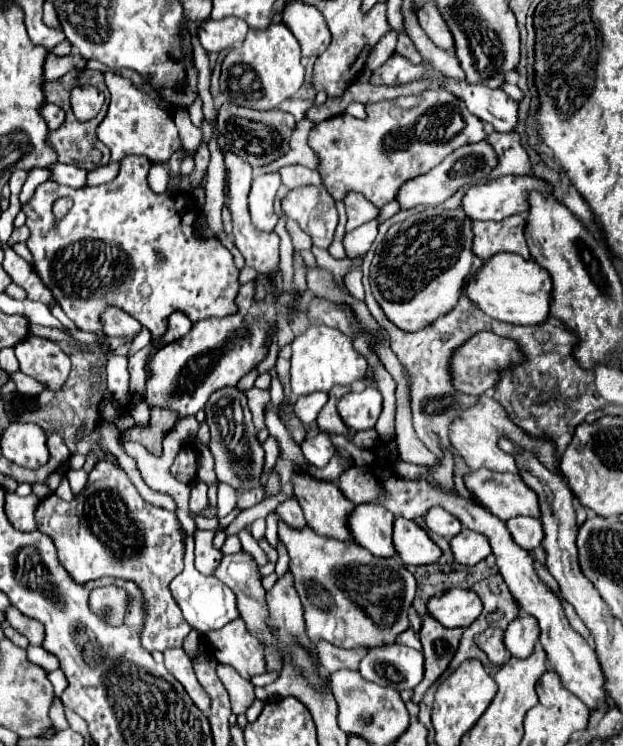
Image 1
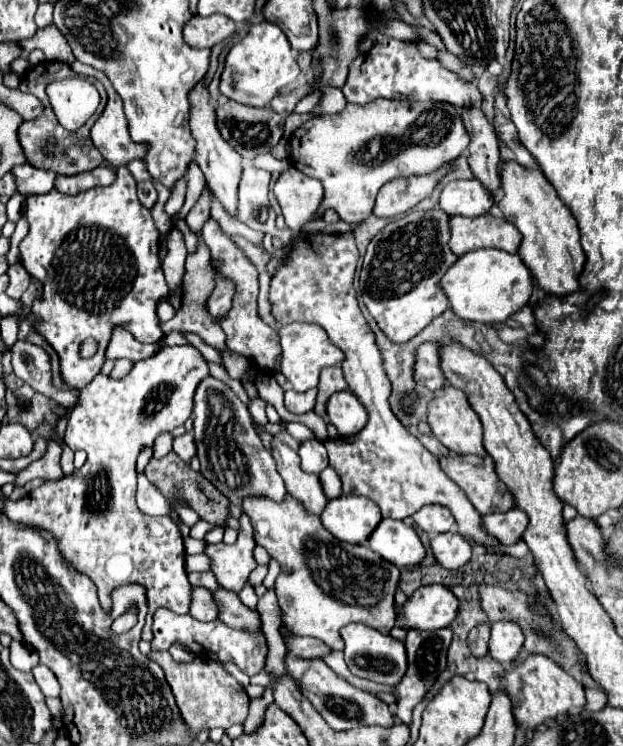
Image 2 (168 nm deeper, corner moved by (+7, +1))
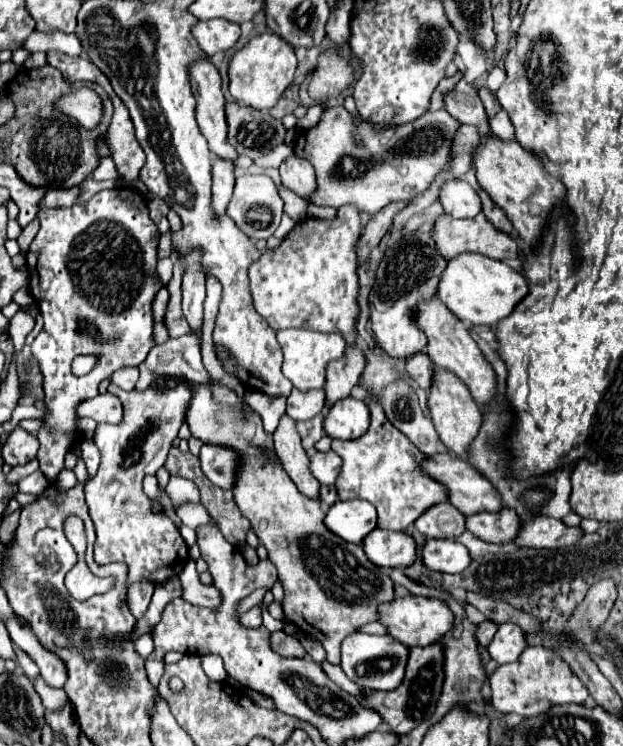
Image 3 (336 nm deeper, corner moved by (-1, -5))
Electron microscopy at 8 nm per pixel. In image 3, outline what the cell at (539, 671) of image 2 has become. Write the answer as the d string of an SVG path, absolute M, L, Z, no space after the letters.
M527 647L515 663L499 665L489 675L491 687L491 705L499 713L517 713L521 717L533 717L545 713L551 705L565 703L585 703L589 693L581 679L569 669L559 653L547 647Z

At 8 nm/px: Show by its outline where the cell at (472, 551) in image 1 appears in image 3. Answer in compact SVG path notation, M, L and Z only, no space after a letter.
M429 539L421 549L423 565L439 573L461 573L471 563L469 551L453 539Z

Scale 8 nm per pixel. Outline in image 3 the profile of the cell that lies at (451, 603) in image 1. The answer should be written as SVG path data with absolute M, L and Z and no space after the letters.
M415 595L395 597L389 603L381 603L377 611L379 611L379 623L387 629L387 633L407 647L431 645L439 641L441 635L445 635L453 627L453 615L449 607L439 599L427 599L427 597L415 597Z

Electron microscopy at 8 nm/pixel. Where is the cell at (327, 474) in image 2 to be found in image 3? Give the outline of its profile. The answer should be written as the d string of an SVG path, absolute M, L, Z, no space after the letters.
M323 485L321 491L319 491L319 497L321 497L321 505L323 505L325 509L329 509L329 507L337 501L337 491L335 491L335 487Z

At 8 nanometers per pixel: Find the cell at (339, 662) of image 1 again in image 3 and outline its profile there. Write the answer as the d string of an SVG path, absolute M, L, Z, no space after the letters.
M283 631L271 633L271 647L273 647L273 651L277 651L283 657L305 657L303 645L295 637L291 637Z

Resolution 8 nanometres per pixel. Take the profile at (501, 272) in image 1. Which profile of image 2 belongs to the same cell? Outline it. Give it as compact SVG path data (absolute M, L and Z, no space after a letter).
M477 249L459 257L457 263L449 267L441 279L441 287L449 297L451 309L461 319L495 325L505 323L511 315L531 305L533 275L519 255L511 255L501 249Z

